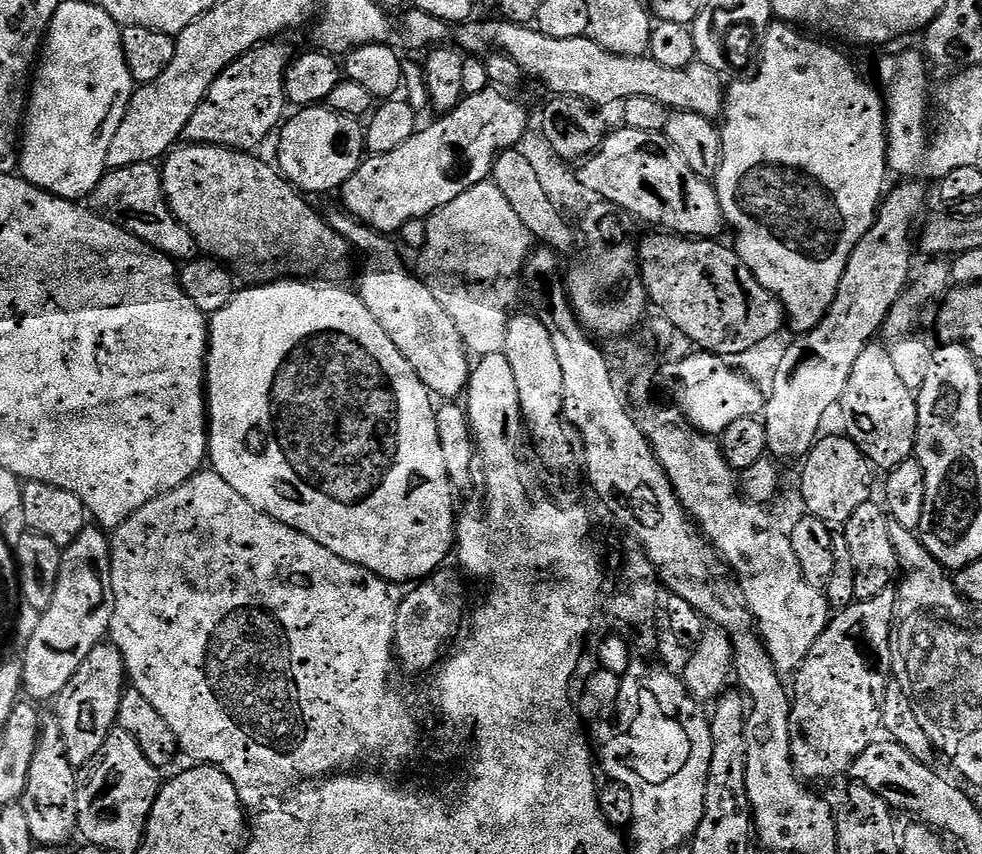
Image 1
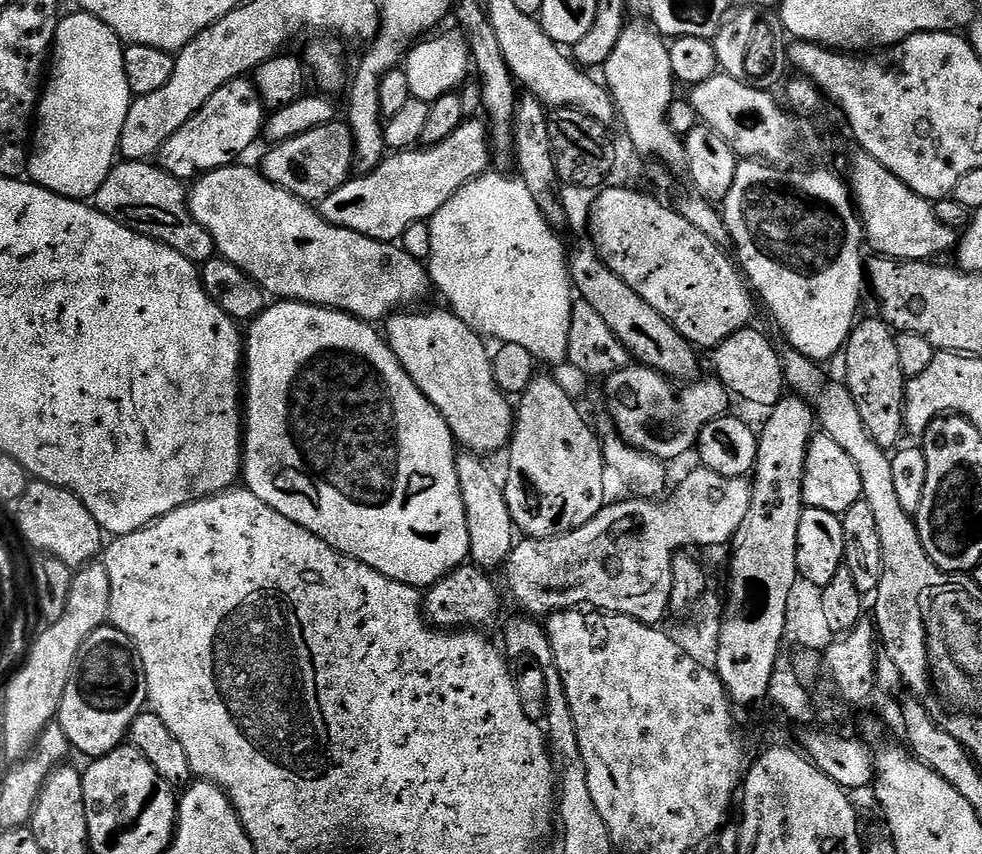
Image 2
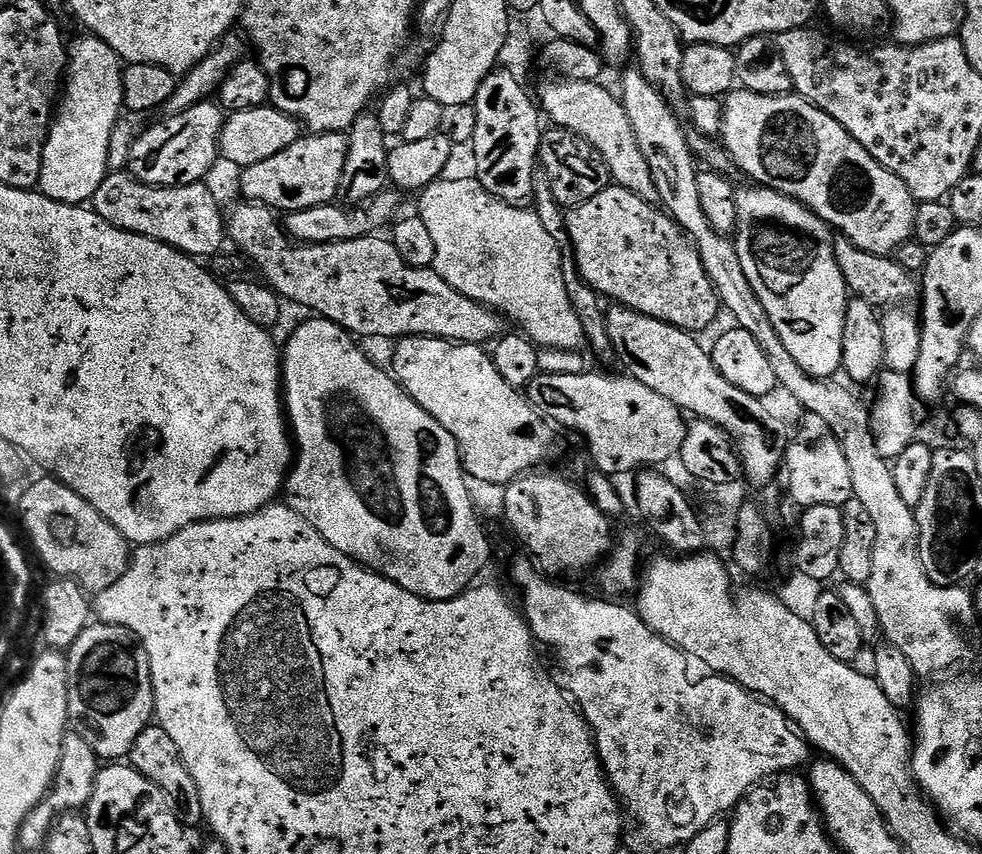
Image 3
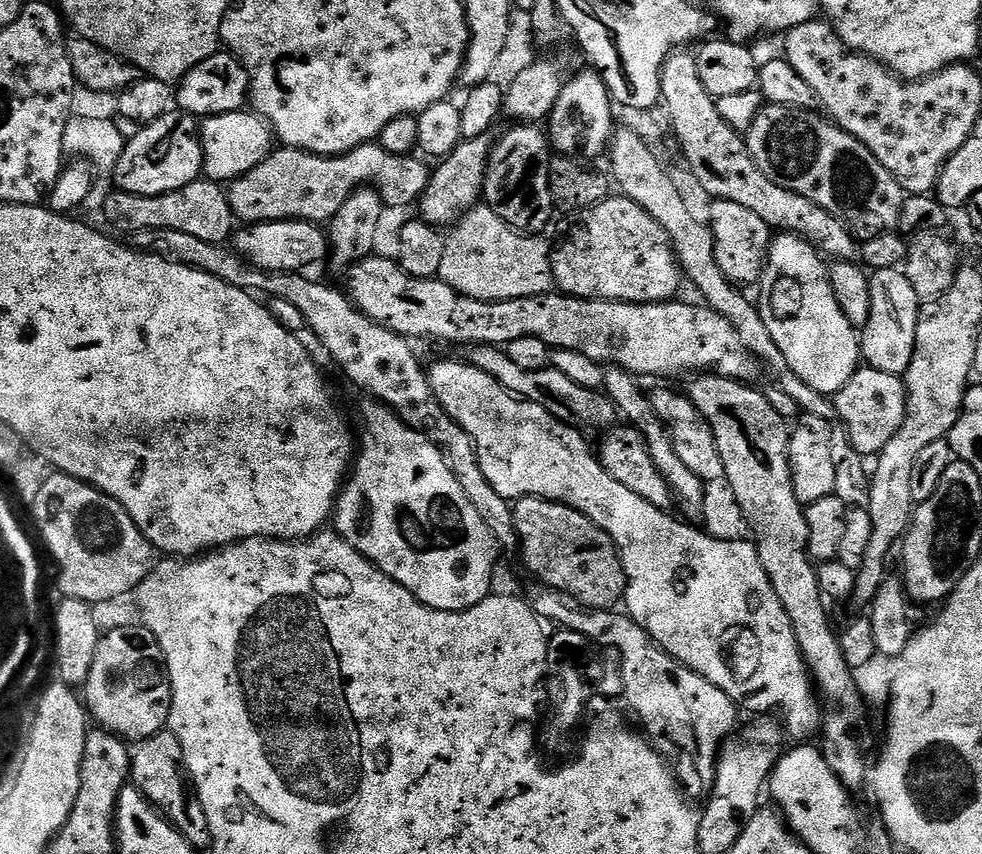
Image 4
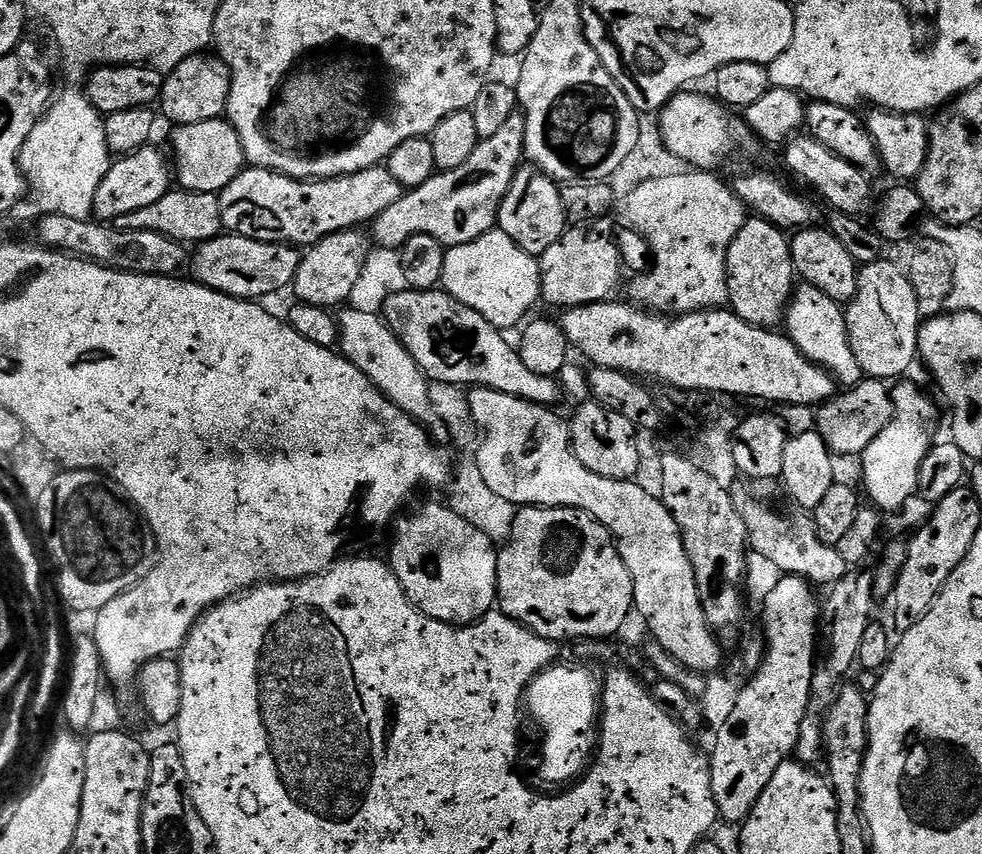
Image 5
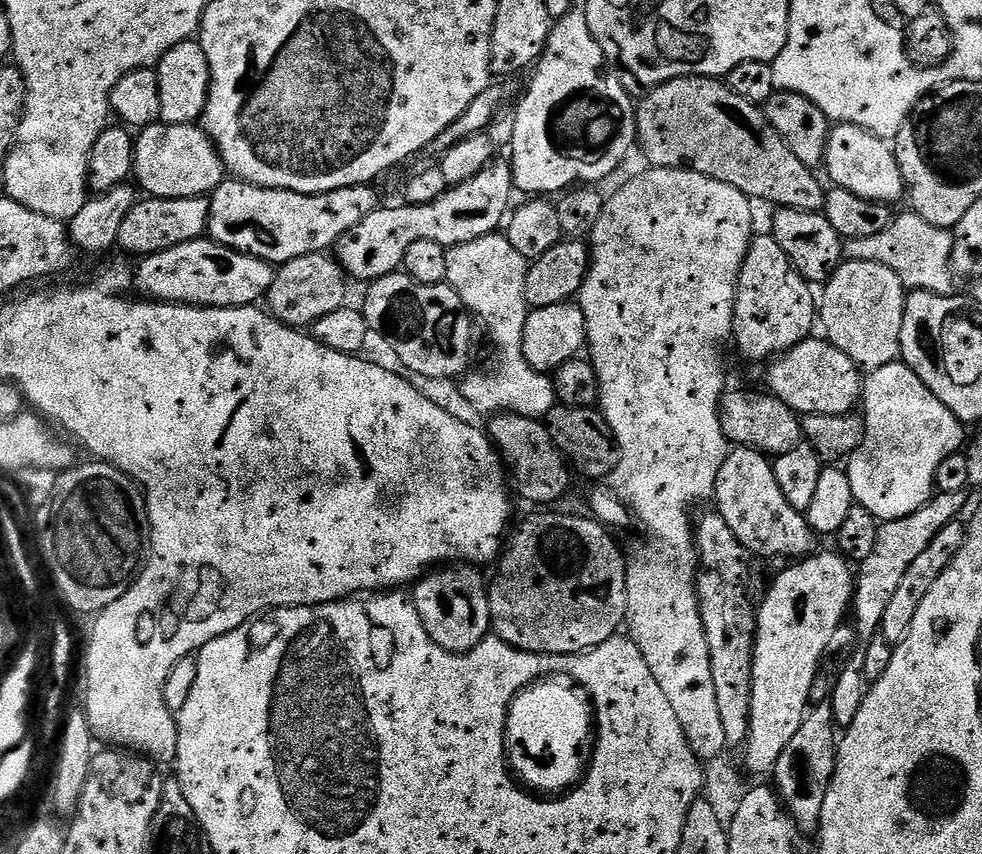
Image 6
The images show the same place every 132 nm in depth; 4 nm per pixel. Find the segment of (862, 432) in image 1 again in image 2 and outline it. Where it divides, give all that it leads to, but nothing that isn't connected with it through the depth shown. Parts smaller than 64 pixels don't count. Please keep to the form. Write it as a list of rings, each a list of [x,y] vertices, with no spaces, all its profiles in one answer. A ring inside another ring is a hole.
[[[861,319],[853,327],[848,342],[842,349],[844,356],[843,383],[852,395],[854,406],[862,418],[862,426],[879,448],[892,450],[901,443],[900,435],[905,435],[904,390],[906,377],[902,366],[898,366],[898,348],[894,333],[883,320]]]

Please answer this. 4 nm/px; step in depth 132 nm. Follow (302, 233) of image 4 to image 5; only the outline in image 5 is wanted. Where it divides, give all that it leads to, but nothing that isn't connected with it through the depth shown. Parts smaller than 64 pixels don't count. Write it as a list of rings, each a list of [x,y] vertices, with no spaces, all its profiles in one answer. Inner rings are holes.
[[[221,234],[199,245],[190,256],[191,279],[215,292],[239,300],[259,301],[259,296],[272,296],[289,287],[298,274],[301,253],[290,244],[258,242],[235,234]]]

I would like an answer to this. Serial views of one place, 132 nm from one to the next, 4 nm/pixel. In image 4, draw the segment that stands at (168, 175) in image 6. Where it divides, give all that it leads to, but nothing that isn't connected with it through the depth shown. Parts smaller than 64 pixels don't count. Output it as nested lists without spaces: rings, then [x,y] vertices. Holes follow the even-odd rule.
[[[241,110],[209,116],[199,125],[200,145],[204,151],[203,175],[217,182],[231,182],[261,164],[274,151],[274,133],[268,121],[255,111]]]

